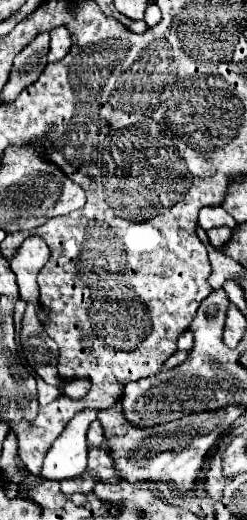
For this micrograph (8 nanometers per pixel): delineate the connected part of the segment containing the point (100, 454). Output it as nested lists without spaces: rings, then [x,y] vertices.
[[[88,447],[88,467],[77,478],[68,478],[60,482],[64,494],[90,493],[96,483],[120,483],[122,475],[114,467],[110,451],[106,447]]]

